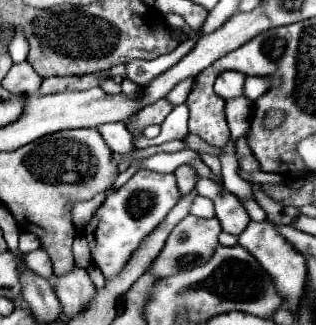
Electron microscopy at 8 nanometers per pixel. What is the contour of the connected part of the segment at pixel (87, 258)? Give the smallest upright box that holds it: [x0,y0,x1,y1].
[73,235,91,267]

